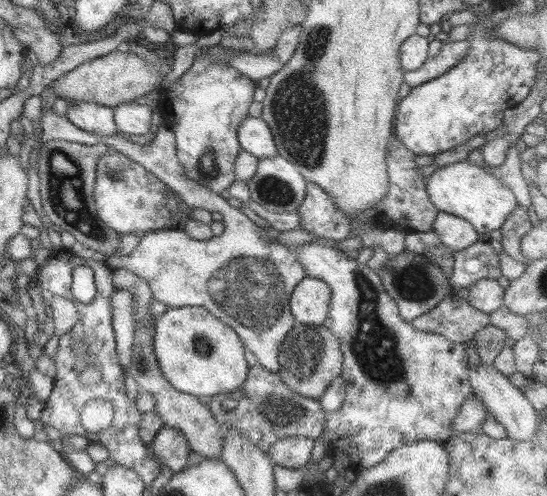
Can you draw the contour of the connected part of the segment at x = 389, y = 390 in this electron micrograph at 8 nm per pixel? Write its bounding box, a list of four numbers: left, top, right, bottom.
[297,242,473,470]

